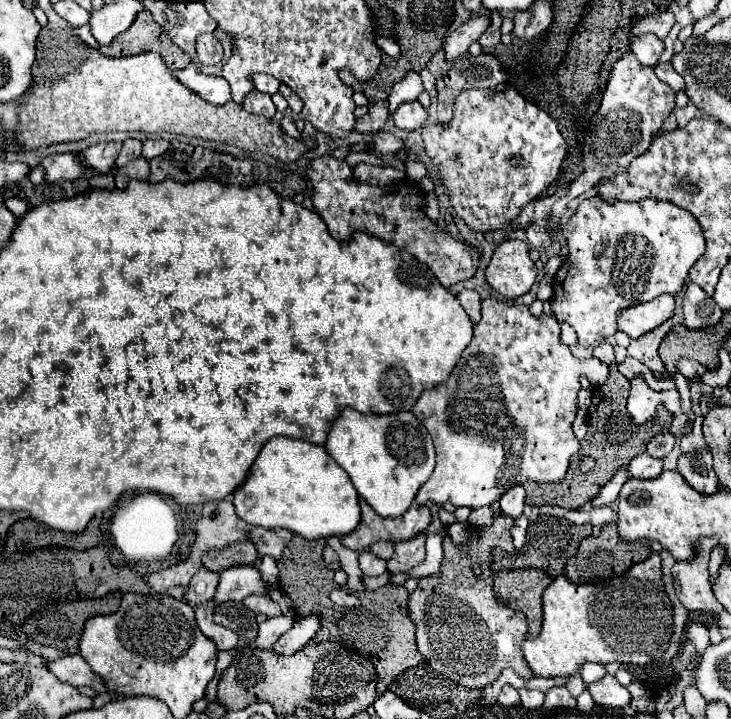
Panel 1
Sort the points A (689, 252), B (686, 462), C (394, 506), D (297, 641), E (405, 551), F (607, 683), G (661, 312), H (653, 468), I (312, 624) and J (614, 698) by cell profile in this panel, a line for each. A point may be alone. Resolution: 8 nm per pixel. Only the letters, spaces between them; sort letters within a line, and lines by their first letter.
A
B
C
D I
E
F J
G
H

